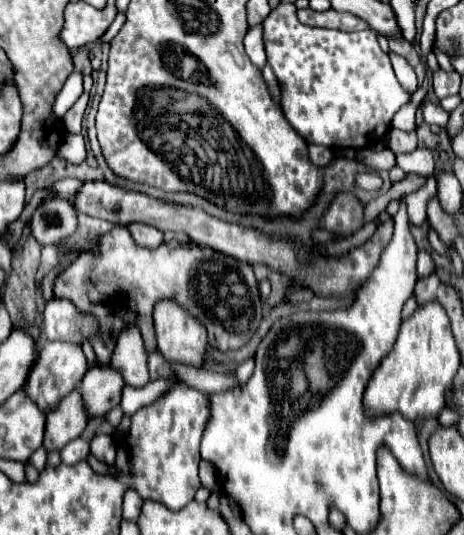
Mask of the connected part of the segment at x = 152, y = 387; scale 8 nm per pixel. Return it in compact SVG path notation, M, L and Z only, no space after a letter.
M175 376L171 380L155 380L155 382L149 382L143 388L125 386L123 388L123 398L121 398L121 410L125 412L125 416L133 416L139 408L143 408L147 404L153 404L159 396L167 394L167 390L173 388L173 384L177 384L177 382L181 382L181 380Z

